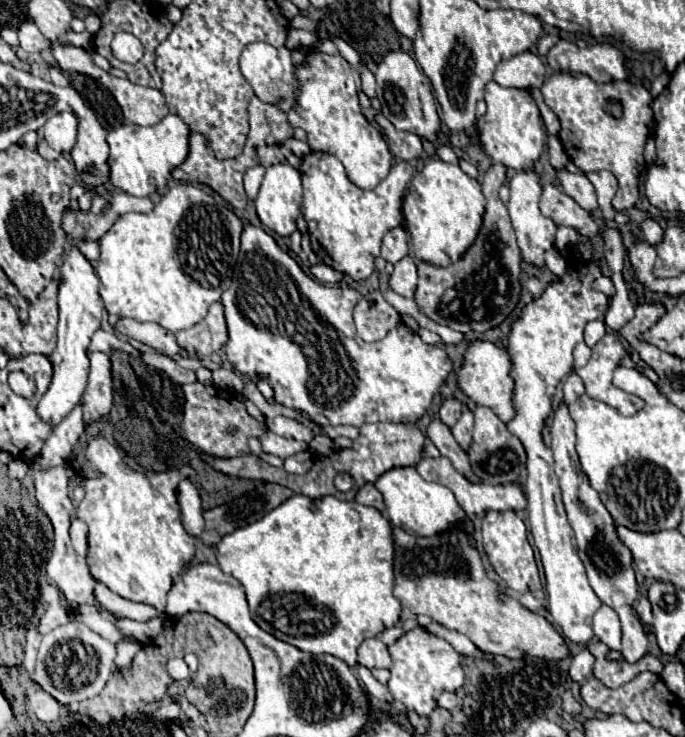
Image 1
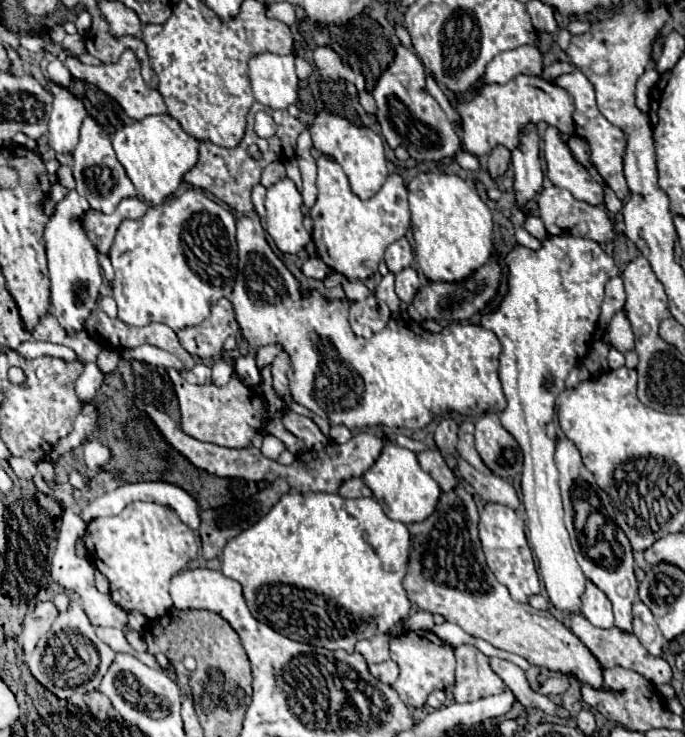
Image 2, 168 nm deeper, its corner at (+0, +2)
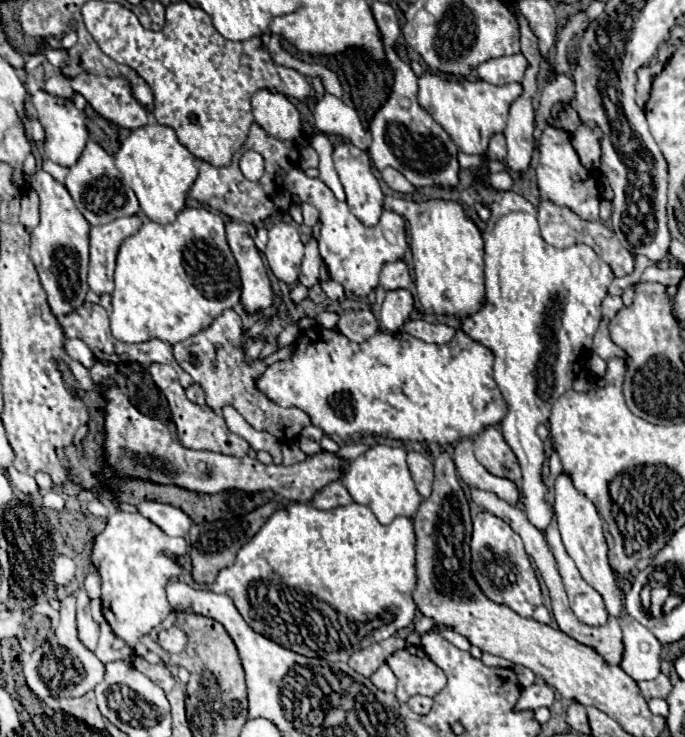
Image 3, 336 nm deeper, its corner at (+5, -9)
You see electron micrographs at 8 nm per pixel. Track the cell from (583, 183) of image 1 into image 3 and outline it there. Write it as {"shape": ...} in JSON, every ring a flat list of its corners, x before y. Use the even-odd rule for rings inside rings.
{"shape":[[548,126,540,138,538,152,540,152,540,162,536,168,536,176,538,176,540,198,550,200,556,206,566,206,584,220,600,220,598,218,598,206,600,206,598,180,590,170,586,170,580,164,580,158,572,148,570,134,562,128]]}

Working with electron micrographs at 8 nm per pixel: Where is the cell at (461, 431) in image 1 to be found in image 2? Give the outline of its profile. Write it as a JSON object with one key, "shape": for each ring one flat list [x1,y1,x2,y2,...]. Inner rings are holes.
{"shape":[[463,421,459,425,459,443,457,443,457,453,469,463,473,465,477,471,481,473,489,473,489,469,483,465,479,453,475,451,475,445,473,445,473,421]]}

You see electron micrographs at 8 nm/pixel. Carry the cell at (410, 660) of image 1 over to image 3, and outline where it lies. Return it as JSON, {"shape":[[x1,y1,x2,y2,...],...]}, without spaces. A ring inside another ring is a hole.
{"shape":[[418,646,396,650,386,662,398,678,396,698,400,702,406,702,416,694,432,698,446,684,444,672,440,672,440,668,432,664,432,660,428,660,424,650]]}

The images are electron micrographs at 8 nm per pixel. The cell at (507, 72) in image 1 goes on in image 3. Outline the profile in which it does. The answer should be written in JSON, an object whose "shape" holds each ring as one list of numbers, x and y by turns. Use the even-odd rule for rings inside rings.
{"shape":[[512,54,512,56,500,56,488,62,482,62,476,70,484,82,500,86,510,82,520,82,526,68,528,68,528,62,524,60,524,56]]}

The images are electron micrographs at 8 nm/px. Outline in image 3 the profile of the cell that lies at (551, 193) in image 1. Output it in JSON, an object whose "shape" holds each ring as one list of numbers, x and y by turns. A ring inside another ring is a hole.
{"shape":[[548,200,540,202,538,222,540,222,542,238,548,244,552,244,552,246,556,246,556,248,568,248,572,244,588,244,612,268,612,272,614,272,616,278,622,278,622,276,626,276,626,274,630,274,634,270,634,256,616,240,616,234,610,228,606,228,602,222,582,220,570,208,556,206,556,204,548,202]]}

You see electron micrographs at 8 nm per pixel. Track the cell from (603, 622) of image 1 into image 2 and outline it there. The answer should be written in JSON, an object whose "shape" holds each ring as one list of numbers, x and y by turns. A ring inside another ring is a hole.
{"shape":[[587,583,585,595,583,595,583,615,595,627,601,627,601,629,613,629,615,627,609,599,593,583]]}

